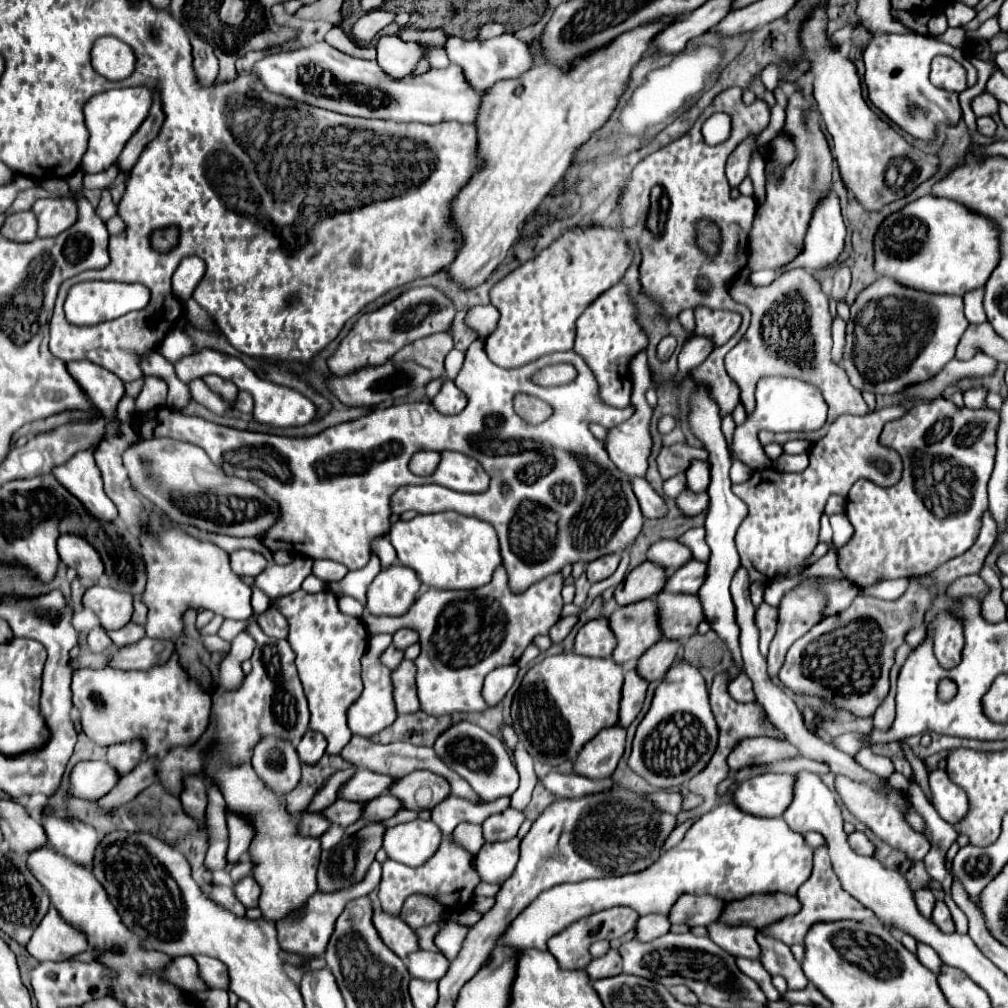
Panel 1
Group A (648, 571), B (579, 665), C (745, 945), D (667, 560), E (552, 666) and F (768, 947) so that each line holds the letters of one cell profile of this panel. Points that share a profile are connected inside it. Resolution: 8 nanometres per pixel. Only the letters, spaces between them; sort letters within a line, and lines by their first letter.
A
B E
C
D
F

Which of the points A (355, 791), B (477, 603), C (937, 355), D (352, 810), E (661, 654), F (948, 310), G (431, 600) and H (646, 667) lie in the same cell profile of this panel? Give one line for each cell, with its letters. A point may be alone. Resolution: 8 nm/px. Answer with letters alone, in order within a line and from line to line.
A
B G
C F
D
E H

